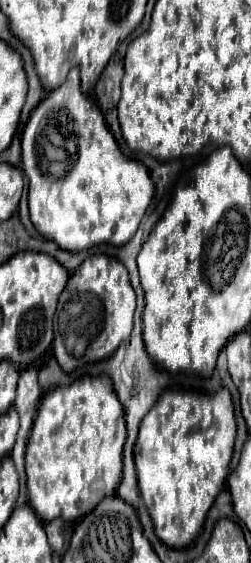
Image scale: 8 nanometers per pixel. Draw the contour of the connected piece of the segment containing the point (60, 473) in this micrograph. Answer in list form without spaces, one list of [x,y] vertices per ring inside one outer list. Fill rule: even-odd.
[[[81,377],[65,387],[55,387],[45,393],[25,453],[25,473],[27,473],[27,489],[29,503],[35,509],[37,517],[43,523],[53,519],[79,521],[85,513],[93,511],[97,503],[105,497],[115,495],[115,489],[121,481],[123,469],[123,443],[125,443],[125,415],[123,405],[117,401],[113,393],[109,377]]]

